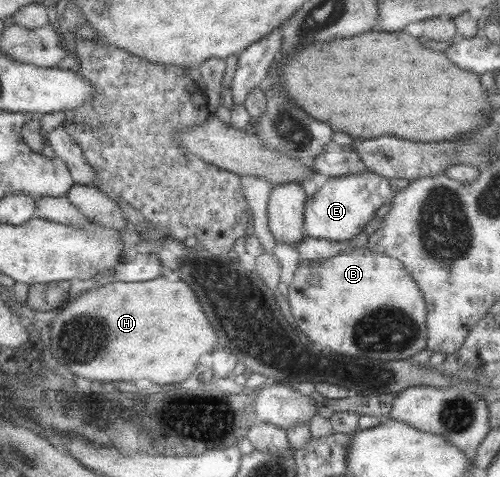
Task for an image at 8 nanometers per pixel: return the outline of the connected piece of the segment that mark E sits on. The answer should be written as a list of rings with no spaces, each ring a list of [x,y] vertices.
[[[372,170],[333,177],[309,198],[305,221],[307,235],[339,242],[356,239],[375,219],[379,207],[393,203],[397,193],[389,184],[388,177]]]

